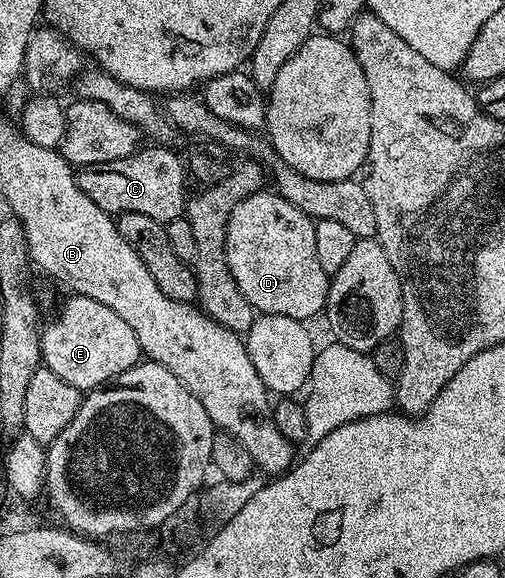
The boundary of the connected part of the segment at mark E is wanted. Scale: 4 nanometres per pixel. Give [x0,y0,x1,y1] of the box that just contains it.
[40,294,142,393]

